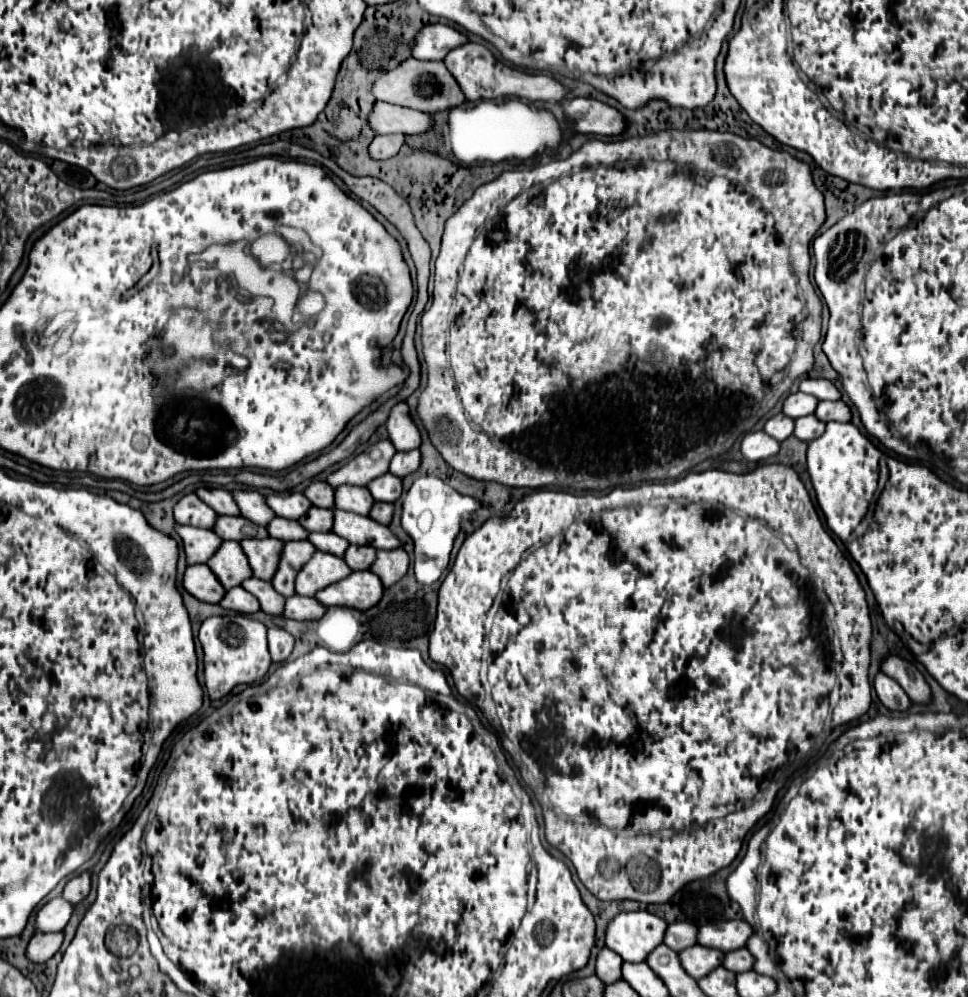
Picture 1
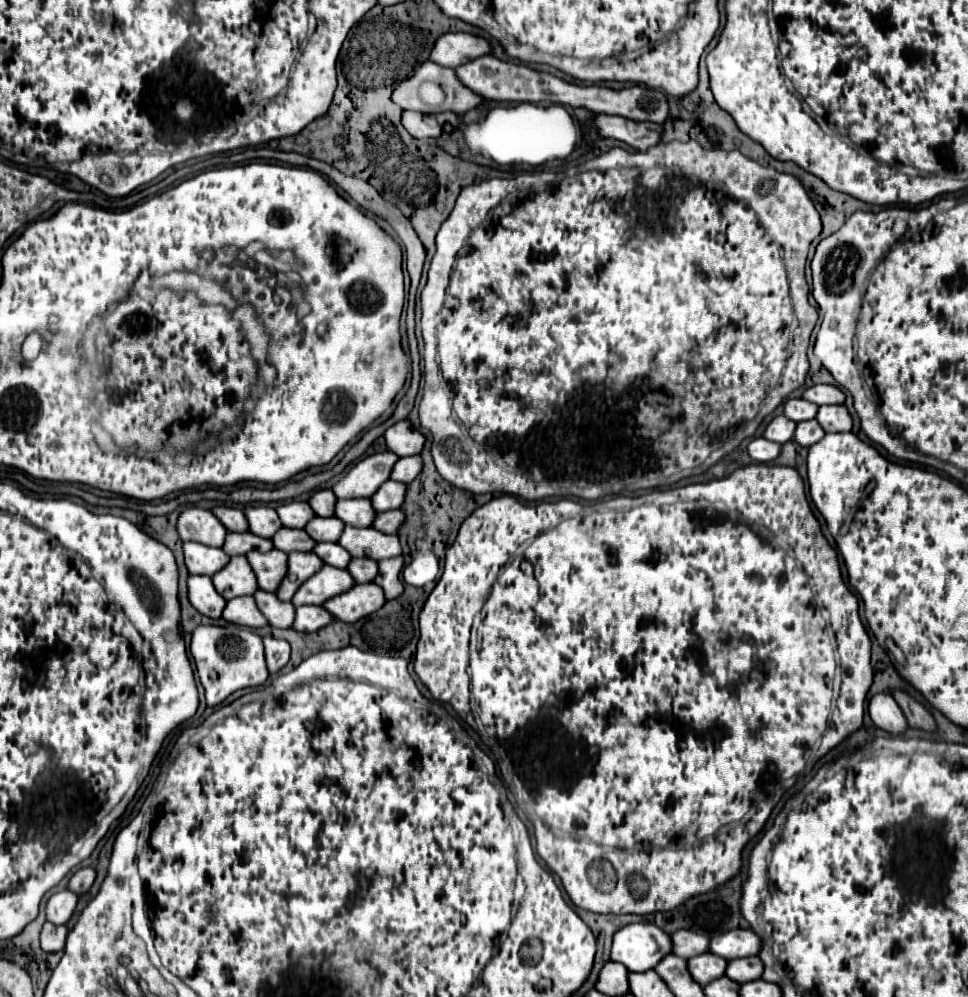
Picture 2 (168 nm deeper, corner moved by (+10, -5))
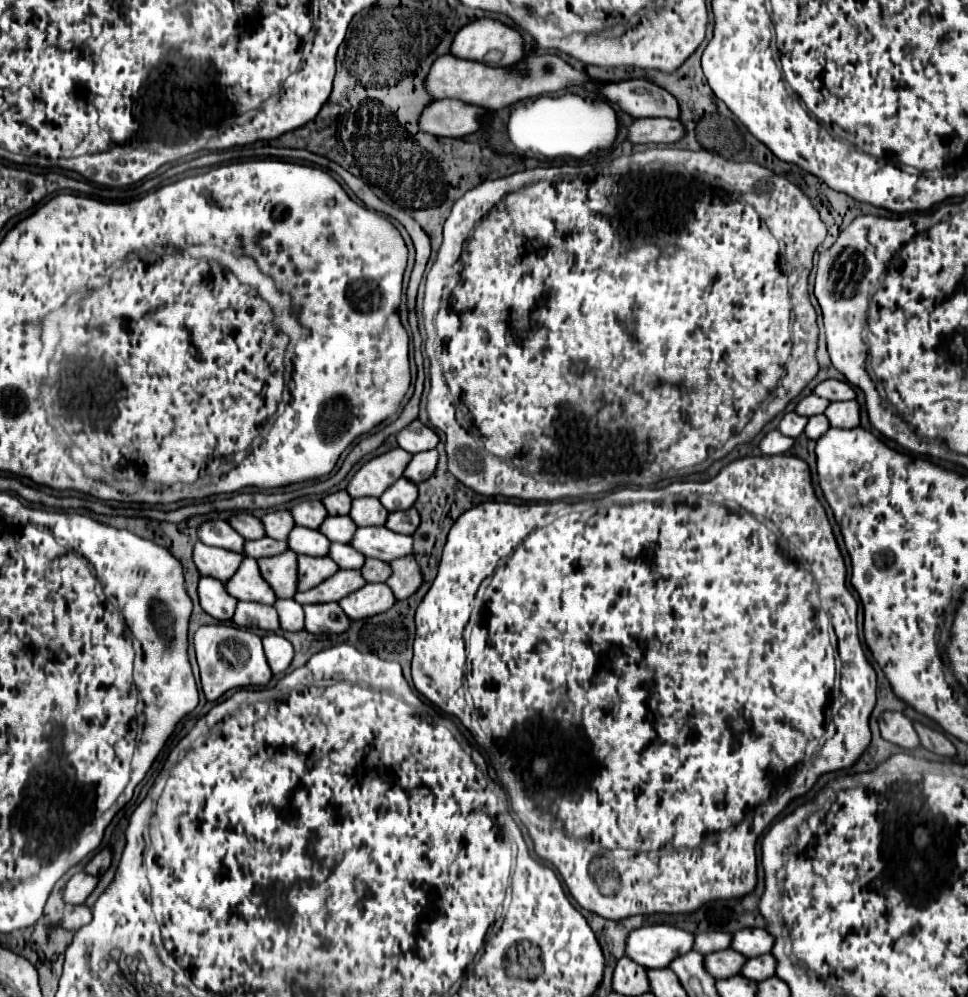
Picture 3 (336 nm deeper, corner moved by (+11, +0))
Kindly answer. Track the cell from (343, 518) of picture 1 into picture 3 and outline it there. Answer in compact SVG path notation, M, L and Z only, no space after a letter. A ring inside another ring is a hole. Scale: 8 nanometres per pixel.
M360 527L350 545L364 557L376 557L386 563L412 555L412 537L394 533L386 527Z

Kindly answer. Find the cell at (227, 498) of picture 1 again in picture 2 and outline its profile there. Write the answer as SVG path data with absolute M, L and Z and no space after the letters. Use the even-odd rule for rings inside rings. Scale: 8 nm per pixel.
M213 506L211 512L217 516L217 520L221 520L221 524L229 532L247 532L247 522L245 522L245 516L243 516L243 512L239 508Z

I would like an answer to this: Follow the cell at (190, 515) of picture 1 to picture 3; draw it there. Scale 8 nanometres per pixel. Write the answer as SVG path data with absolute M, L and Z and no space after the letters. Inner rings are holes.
M216 519L216 521L206 521L200 529L198 529L200 541L206 545L214 545L214 547L222 547L228 551L236 551L242 553L244 551L244 543L246 539L242 535L238 535L226 521Z

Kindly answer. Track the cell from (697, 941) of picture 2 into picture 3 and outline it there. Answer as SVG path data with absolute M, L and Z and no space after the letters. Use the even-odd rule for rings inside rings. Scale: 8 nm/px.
M710 931L710 933L698 933L696 941L694 941L694 951L708 955L714 951L722 951L728 949L732 941L732 935L722 933L722 931Z

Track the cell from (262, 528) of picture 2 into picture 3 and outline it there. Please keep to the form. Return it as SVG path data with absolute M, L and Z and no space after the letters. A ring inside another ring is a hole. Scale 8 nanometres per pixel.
M274 511L262 517L262 523L266 527L266 535L272 539L288 539L288 531L292 531L292 527L296 525L292 519L290 511Z

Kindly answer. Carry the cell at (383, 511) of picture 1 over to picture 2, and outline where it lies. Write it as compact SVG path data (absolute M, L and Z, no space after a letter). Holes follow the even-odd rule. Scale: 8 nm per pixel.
M387 510L387 512L379 512L375 516L373 528L377 528L383 534L395 534L401 522L403 522L403 512L401 510Z

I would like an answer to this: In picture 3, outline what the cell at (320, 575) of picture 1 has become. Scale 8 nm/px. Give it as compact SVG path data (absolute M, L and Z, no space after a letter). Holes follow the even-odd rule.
M340 569L336 575L322 581L318 587L304 591L304 593L296 593L294 601L298 601L300 605L340 601L344 595L350 595L352 591L358 591L358 587L364 587L364 585L366 585L366 581L360 575L360 571Z

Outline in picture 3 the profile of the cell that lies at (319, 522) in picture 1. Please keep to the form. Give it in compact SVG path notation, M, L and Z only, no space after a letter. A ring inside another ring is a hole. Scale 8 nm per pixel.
M348 515L346 517L328 517L322 523L320 533L324 533L334 543L350 543L352 535L356 533L356 523L352 523L352 519Z

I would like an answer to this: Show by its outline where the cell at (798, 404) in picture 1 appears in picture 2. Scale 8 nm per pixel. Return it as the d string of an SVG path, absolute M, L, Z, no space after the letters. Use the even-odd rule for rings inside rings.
M791 398L783 404L783 416L793 420L793 422L803 422L803 420L813 420L817 414L819 406L813 402L807 402L803 398Z

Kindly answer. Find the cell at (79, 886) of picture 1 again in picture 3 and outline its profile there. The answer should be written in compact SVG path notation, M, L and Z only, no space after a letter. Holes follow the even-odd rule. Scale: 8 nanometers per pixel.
M106 847L100 853L96 853L94 859L86 865L86 873L90 873L90 875L102 875L110 867L110 863L112 863L112 849Z

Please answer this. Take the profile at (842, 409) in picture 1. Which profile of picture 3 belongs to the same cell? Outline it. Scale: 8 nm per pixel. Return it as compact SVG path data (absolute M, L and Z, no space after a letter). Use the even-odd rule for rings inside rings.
M836 401L824 413L830 419L832 427L852 429L860 425L860 405L856 401Z

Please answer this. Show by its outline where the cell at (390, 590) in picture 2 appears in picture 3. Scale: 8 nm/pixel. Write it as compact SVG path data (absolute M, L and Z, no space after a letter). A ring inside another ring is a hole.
M412 555L396 559L390 563L392 567L392 577L386 581L388 587L394 591L396 599L408 599L418 591L422 585L422 571L420 565Z

